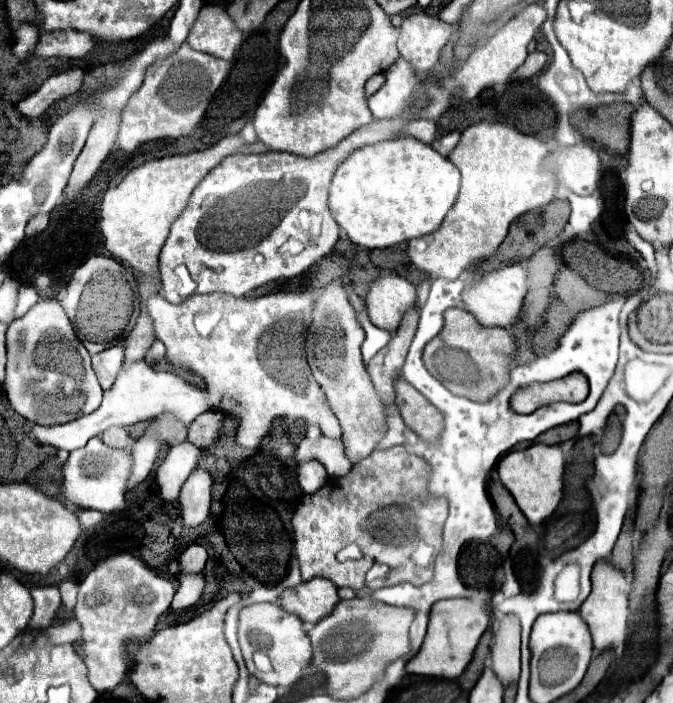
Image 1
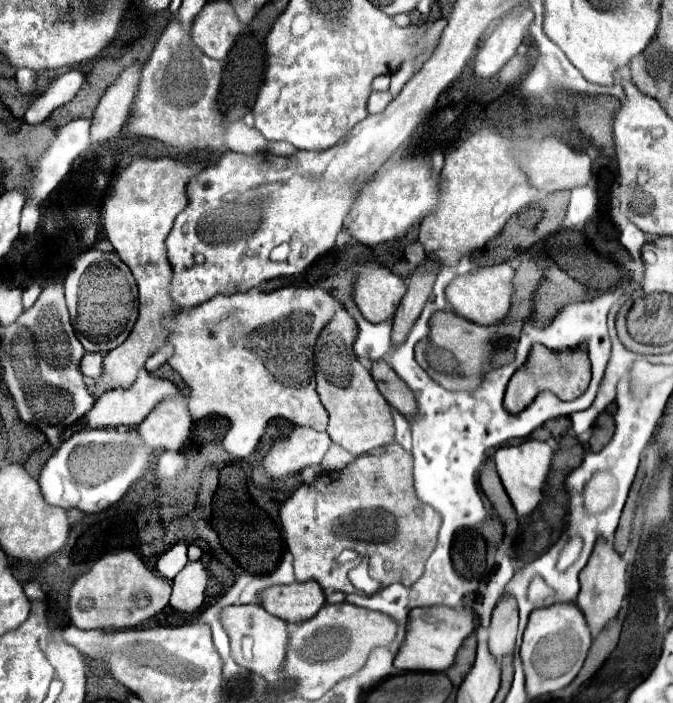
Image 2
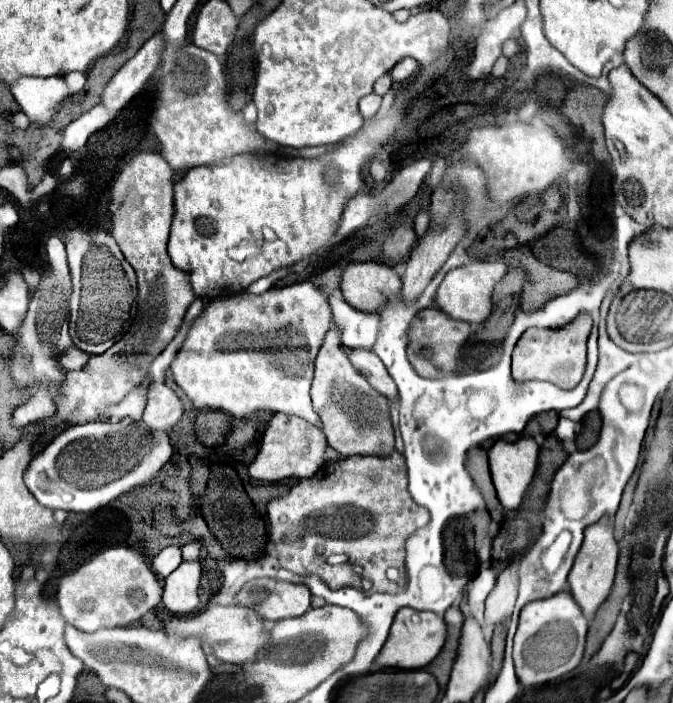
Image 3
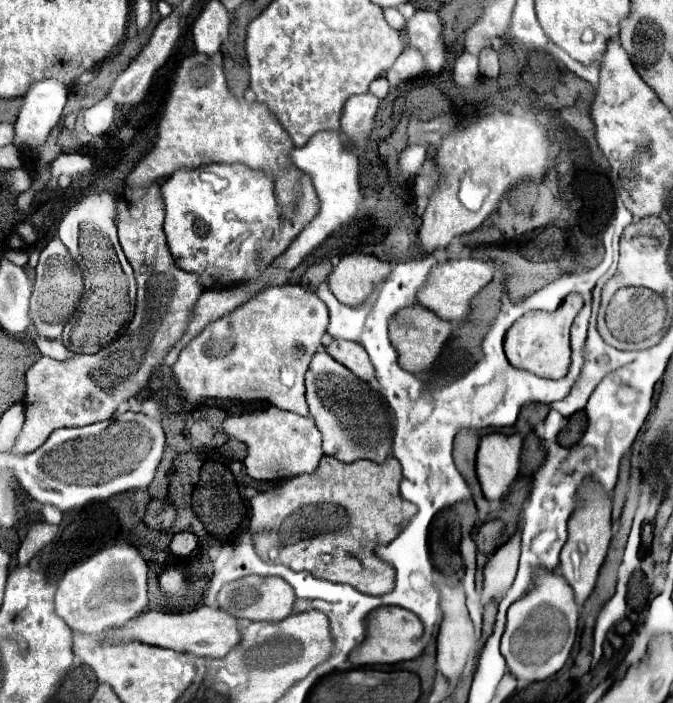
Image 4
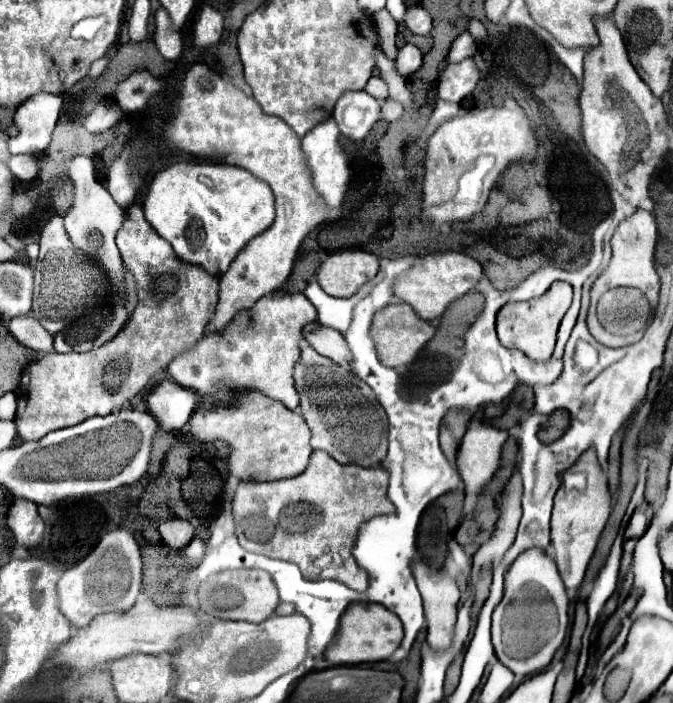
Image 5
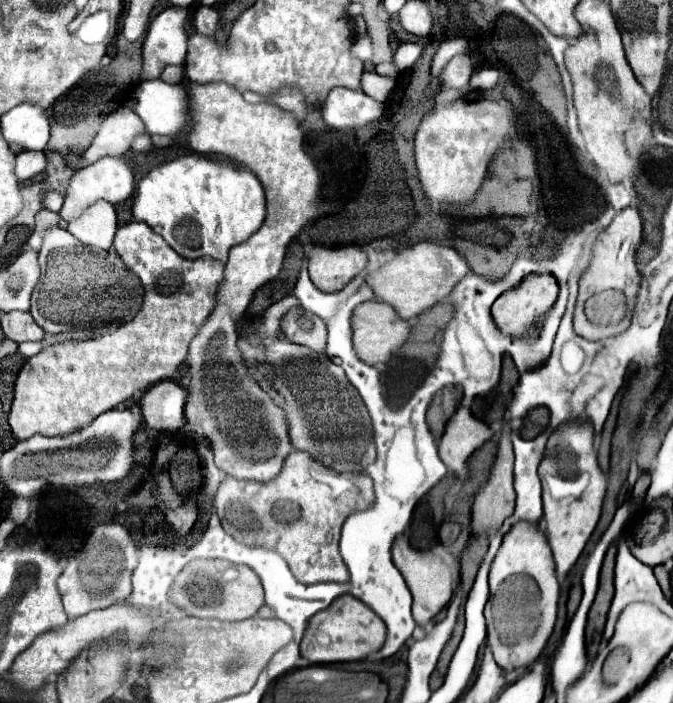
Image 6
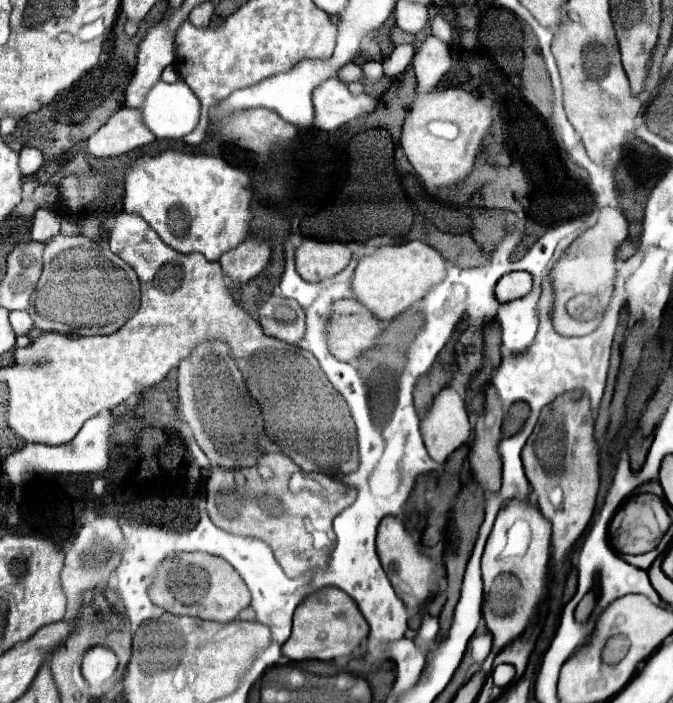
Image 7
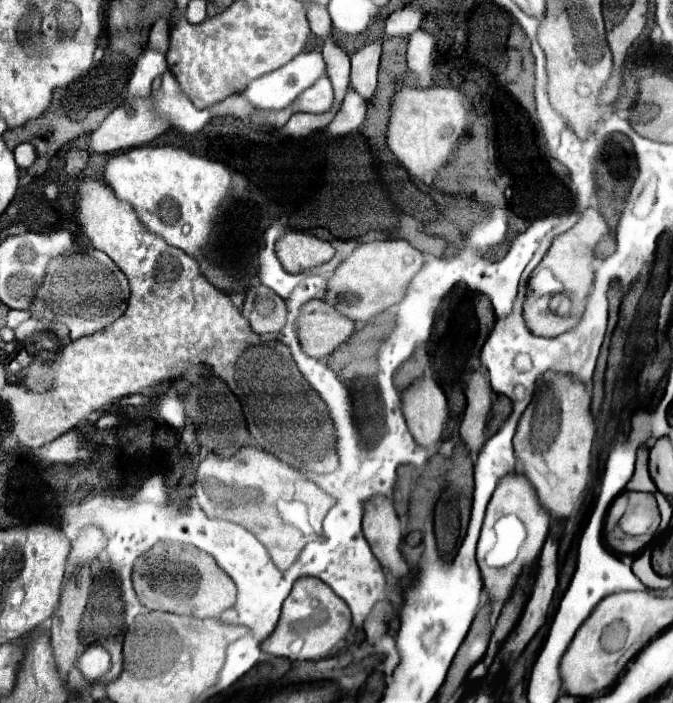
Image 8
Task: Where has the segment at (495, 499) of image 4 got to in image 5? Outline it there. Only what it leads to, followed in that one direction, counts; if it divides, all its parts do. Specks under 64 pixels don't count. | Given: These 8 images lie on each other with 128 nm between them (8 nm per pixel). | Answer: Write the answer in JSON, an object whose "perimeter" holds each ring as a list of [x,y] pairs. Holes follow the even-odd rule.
{"perimeter":[[[470,420],[456,452],[456,468],[464,482],[466,496],[480,494],[482,486],[494,476],[500,462],[500,448],[508,432]]]}

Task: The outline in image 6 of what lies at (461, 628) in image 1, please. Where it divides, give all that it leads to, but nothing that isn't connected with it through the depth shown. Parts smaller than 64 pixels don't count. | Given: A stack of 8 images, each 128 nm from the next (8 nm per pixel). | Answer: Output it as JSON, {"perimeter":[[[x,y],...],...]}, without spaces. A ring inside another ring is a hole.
{"perimeter":[[[350,594],[338,596],[330,608],[316,612],[304,630],[300,642],[300,656],[312,664],[352,662],[360,660],[370,652],[376,652],[384,644],[384,622],[360,600]]]}

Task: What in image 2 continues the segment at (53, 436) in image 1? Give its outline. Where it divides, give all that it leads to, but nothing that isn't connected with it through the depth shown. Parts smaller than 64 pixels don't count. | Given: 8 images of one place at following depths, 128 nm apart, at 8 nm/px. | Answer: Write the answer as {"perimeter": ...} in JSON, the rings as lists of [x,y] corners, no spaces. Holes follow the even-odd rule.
{"perimeter":[[[140,370],[136,382],[130,388],[126,388],[126,390],[122,390],[122,388],[110,390],[110,392],[106,392],[104,396],[100,396],[94,402],[92,410],[86,414],[86,426],[90,426],[90,428],[134,426],[134,424],[138,426],[148,416],[148,412],[152,412],[152,408],[160,400],[164,400],[168,396],[174,396],[174,394],[178,394],[178,388],[170,380],[162,380],[162,378],[156,378],[156,376],[148,374],[146,370]]]}

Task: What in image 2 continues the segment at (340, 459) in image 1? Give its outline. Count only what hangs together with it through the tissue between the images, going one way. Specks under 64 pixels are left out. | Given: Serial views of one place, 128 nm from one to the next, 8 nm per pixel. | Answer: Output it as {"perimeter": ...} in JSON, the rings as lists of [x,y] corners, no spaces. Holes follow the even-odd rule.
{"perimeter":[[[294,426],[288,436],[274,438],[262,468],[270,478],[300,474],[304,468],[318,466],[330,446],[330,436],[304,426]]]}

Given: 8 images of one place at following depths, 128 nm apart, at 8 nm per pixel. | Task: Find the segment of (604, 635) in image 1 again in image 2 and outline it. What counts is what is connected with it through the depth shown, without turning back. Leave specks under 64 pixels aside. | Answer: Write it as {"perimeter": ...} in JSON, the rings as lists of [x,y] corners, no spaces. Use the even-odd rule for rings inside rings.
{"perimeter":[[[598,538],[596,546],[588,558],[588,564],[584,566],[584,572],[580,572],[580,592],[576,598],[576,604],[586,614],[588,626],[592,636],[598,636],[598,632],[618,614],[624,598],[624,576],[626,576],[626,562],[624,558],[614,550],[612,542],[606,538]]]}

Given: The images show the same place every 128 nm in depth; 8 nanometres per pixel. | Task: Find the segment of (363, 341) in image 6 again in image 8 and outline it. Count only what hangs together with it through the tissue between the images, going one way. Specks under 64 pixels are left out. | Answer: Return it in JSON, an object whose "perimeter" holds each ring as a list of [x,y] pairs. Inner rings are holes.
{"perimeter":[[[310,300],[300,308],[298,318],[298,342],[300,348],[318,360],[324,360],[356,330],[356,324],[340,316],[330,304],[322,300]]]}

